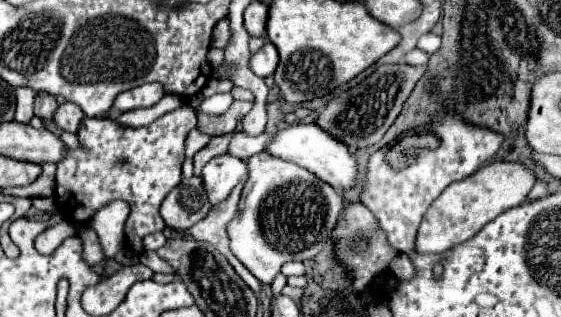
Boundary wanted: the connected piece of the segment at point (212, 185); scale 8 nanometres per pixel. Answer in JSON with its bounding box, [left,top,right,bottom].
[202,153,246,207]

